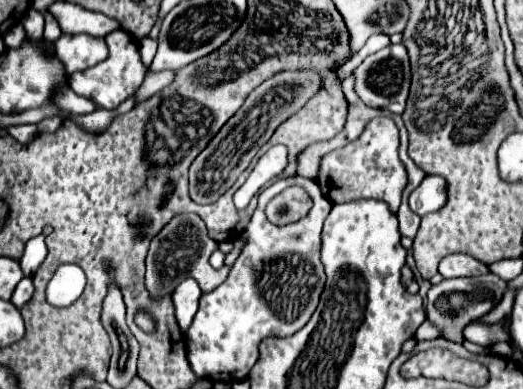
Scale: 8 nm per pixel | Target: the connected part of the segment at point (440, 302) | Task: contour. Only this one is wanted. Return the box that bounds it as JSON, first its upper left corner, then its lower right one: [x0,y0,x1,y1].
[427,273,507,341]

